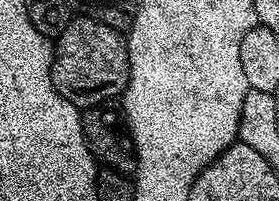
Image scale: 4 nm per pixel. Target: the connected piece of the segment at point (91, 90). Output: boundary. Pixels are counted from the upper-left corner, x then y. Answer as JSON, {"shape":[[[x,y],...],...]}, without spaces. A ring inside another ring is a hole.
{"shape":[[[73,16],[70,17],[67,28],[63,28],[63,32],[55,39],[51,80],[57,91],[64,98],[69,98],[71,104],[75,104],[78,108],[109,104],[116,99],[113,98],[116,94],[124,92],[125,85],[129,82],[129,54],[131,55],[130,47],[121,32],[112,30],[94,16],[88,18]]]}

